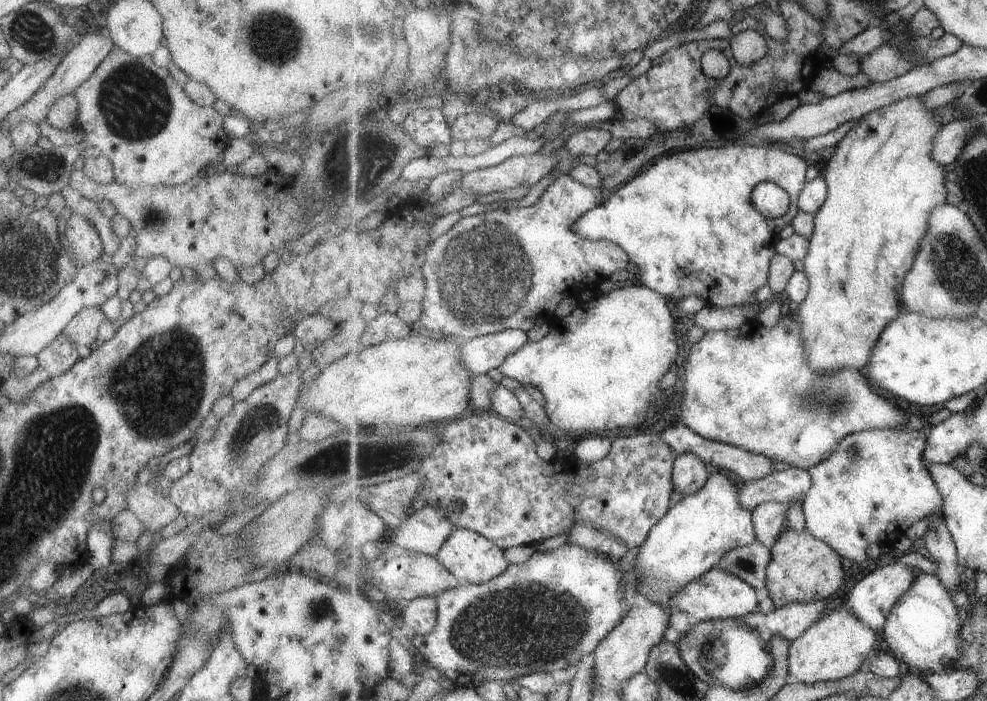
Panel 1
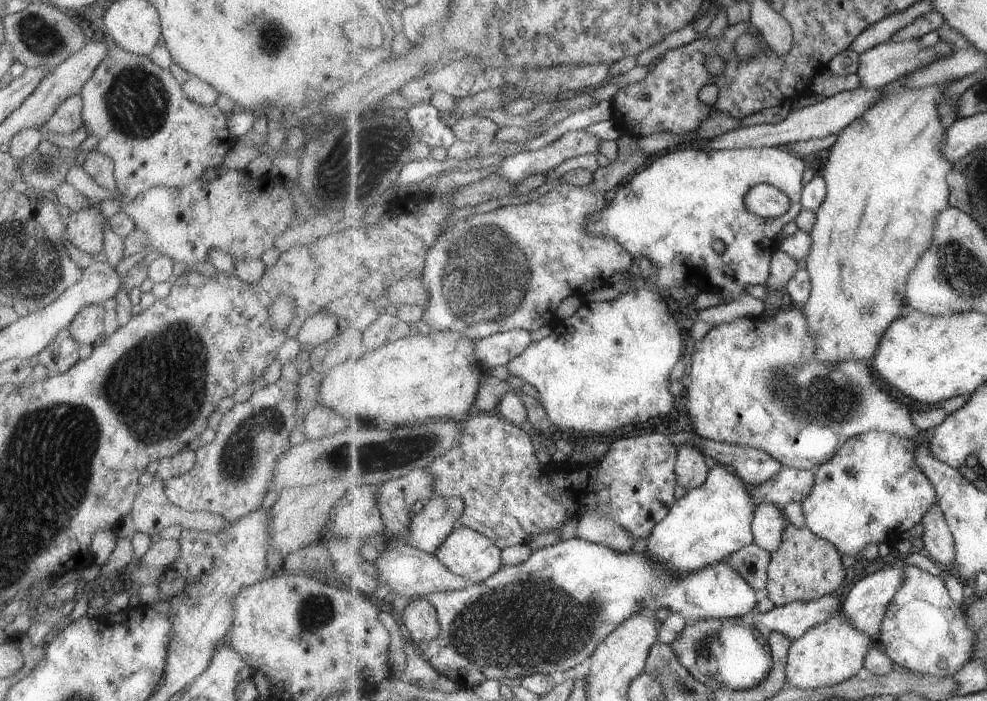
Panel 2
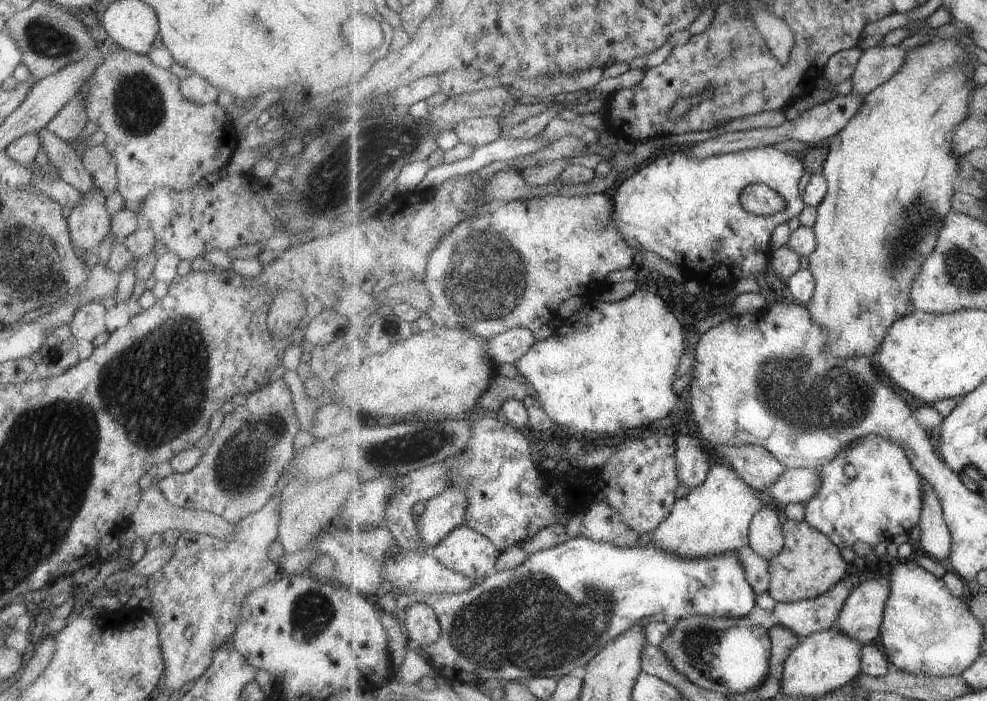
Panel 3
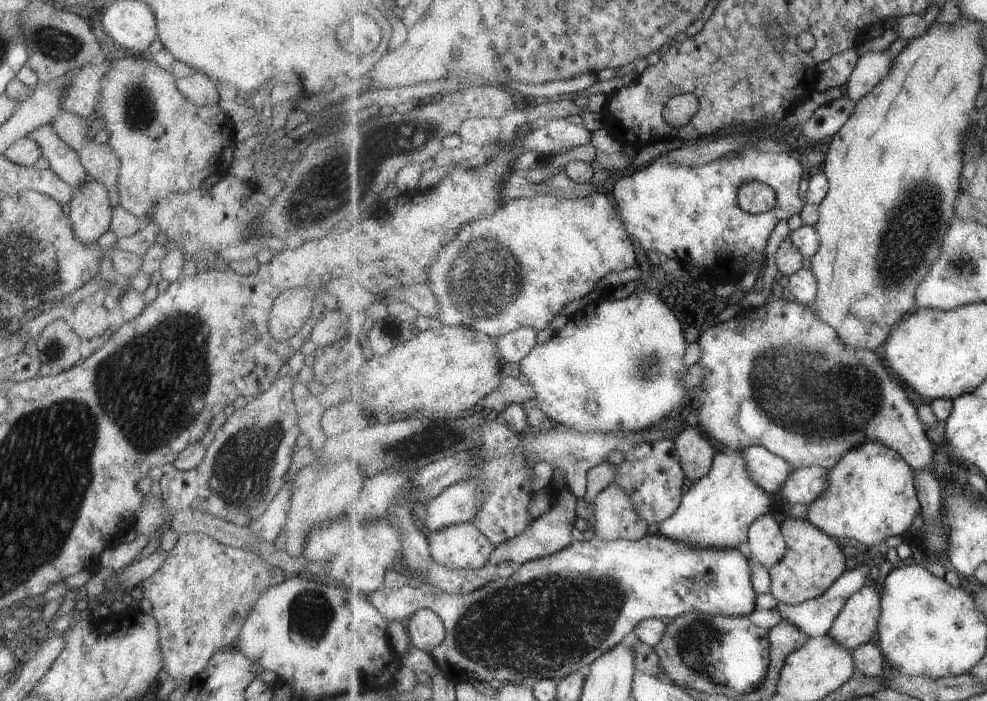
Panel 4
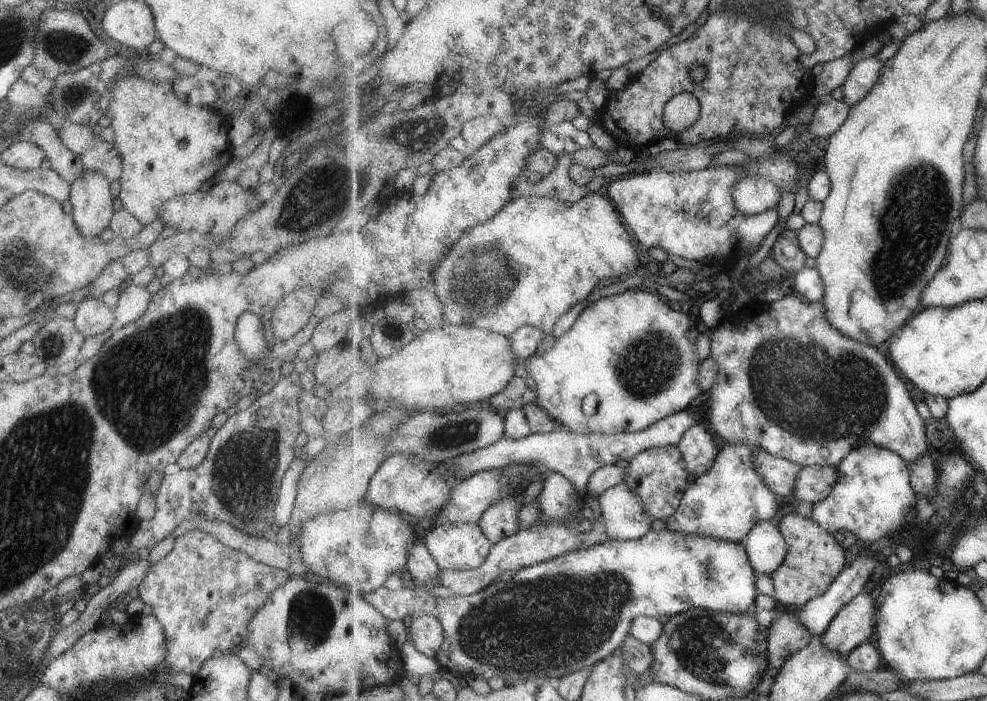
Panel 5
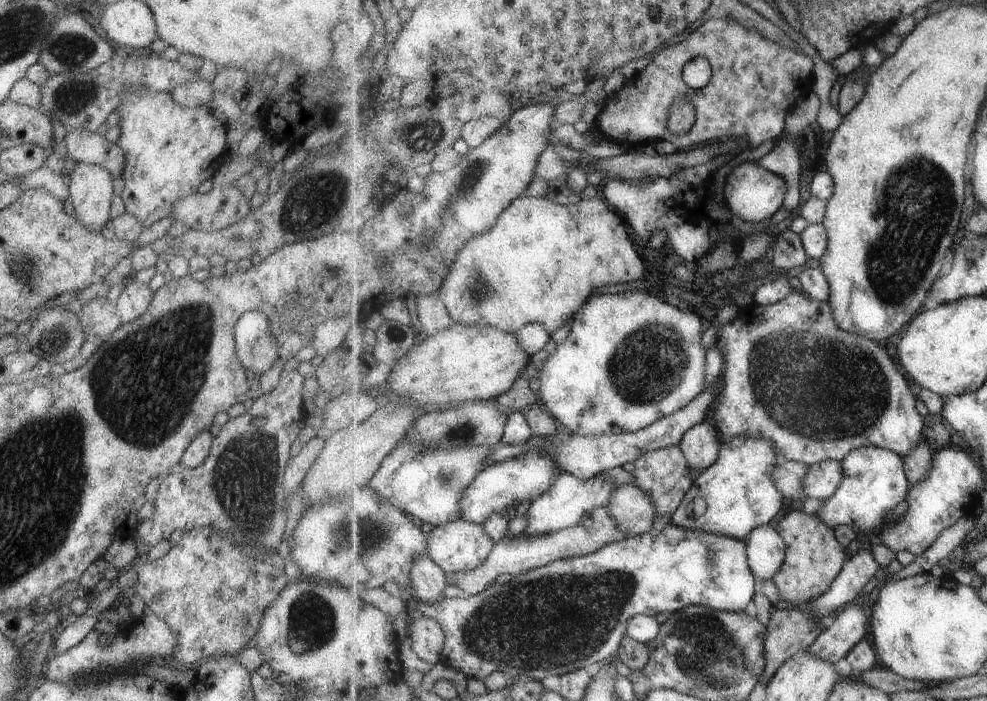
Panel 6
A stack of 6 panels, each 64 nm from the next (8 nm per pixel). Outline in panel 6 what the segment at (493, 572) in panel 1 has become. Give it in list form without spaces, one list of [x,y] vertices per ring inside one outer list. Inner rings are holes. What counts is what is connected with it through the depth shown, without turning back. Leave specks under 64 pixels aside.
[[[457,519],[433,528],[428,535],[427,554],[447,574],[473,571],[487,561],[496,544],[481,524]]]

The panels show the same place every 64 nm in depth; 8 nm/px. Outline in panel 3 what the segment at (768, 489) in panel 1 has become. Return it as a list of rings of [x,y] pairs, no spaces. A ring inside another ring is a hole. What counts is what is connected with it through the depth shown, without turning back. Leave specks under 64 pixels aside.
[[[788,468],[779,478],[779,482],[765,493],[762,492],[762,495],[764,501],[770,504],[778,503],[784,506],[789,503],[807,504],[821,486],[823,486],[823,480],[819,469]]]

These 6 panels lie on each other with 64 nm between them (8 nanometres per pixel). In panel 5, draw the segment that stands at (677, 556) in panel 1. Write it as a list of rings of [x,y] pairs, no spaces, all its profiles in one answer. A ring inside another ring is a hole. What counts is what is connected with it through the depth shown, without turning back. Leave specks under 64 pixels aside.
[[[727,444],[707,474],[697,477],[689,486],[680,509],[665,522],[665,529],[680,534],[693,534],[745,544],[752,529],[777,514],[777,496],[768,488],[755,464],[756,450],[760,447]]]

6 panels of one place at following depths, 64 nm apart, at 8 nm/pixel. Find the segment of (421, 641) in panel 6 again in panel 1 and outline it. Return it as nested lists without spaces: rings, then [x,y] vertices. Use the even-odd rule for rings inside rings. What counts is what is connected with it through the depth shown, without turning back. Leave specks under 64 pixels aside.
[[[422,596],[410,600],[402,610],[404,624],[413,628],[416,636],[433,634],[437,628],[440,605],[432,596]]]

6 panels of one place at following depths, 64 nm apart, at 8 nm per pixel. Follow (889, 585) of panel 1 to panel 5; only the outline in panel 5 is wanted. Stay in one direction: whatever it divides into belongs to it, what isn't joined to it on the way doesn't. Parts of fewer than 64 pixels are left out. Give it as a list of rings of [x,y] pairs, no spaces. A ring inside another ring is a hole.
[[[867,590],[851,600],[823,634],[823,645],[848,657],[863,642],[869,641],[876,630],[877,601]]]

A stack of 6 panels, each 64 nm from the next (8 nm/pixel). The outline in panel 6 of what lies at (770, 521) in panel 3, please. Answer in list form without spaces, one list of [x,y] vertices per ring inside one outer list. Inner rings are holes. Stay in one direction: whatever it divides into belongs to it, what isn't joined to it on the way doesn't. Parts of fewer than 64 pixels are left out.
[[[762,525],[745,541],[748,546],[748,558],[757,580],[757,592],[762,592],[763,581],[773,579],[785,565],[788,546],[779,530]]]

